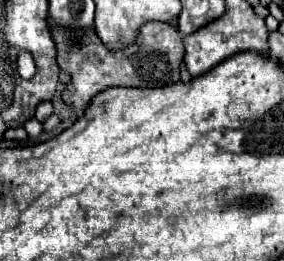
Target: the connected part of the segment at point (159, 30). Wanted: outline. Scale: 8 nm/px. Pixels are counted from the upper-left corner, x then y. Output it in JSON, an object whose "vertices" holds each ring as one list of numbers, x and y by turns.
{"vertices":[[146,23,140,31,138,43,124,51,108,51,94,31,84,31,80,47,68,47,64,43,64,31,52,29,52,37,58,47,58,65,72,75,72,83,62,93,66,105,76,113,84,113,94,95,108,87,146,87,146,85,172,85,180,81,180,63,184,59,182,35,170,23]]}

